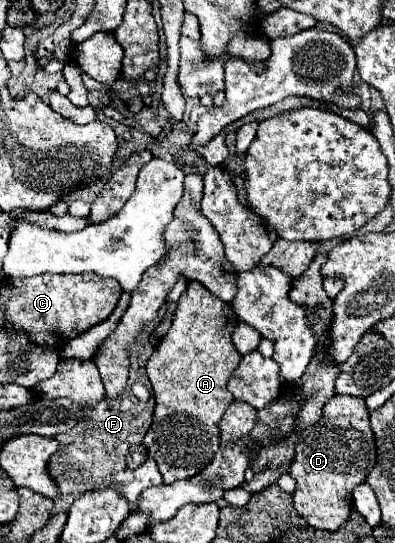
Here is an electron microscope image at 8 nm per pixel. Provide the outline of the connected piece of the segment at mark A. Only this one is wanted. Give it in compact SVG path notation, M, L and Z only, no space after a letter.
M188 283L186 293L180 297L172 327L152 353L152 357L146 363L146 373L152 383L156 409L154 409L154 421L144 437L144 447L150 457L156 459L158 469L164 477L164 483L174 483L178 479L190 479L196 473L200 473L214 457L214 453L220 447L220 431L218 421L222 419L228 405L234 401L232 393L226 391L228 379L236 365L240 363L242 355L236 351L232 343L232 331L238 325L238 317L232 311L228 303L212 295L204 285L200 283Z

